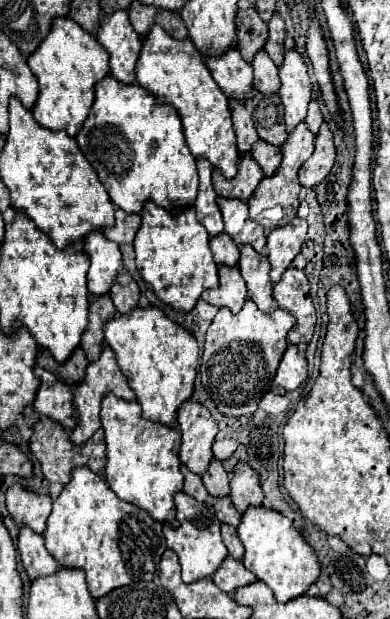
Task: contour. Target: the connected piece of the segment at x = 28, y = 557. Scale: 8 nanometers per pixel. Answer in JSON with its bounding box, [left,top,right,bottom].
[17,526,59,580]

